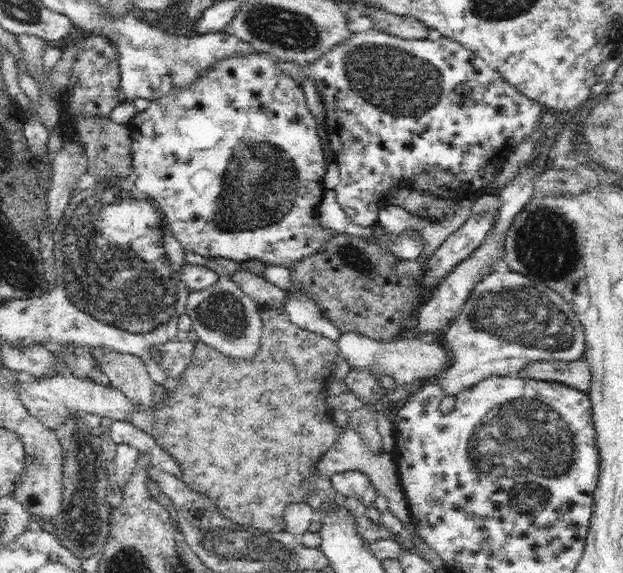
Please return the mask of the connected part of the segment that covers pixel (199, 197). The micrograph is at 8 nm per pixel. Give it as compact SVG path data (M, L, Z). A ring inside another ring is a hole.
M236 52L226 60L216 60L210 68L204 69L194 83L186 88L174 89L156 100L150 100L150 106L128 123L131 133L132 145L132 173L131 181L139 192L144 192L152 201L156 201L164 210L165 229L171 231L174 239L180 242L186 251L194 251L206 258L232 259L235 262L244 262L249 259L259 259L266 265L286 266L290 269L296 266L302 258L316 254L321 247L338 232L330 228L322 228L318 224L318 204L326 190L324 188L324 175L328 163L325 158L324 147L317 130L317 121L308 108L305 93L301 83L294 81L285 69L278 68L278 60L271 55L261 52Z

